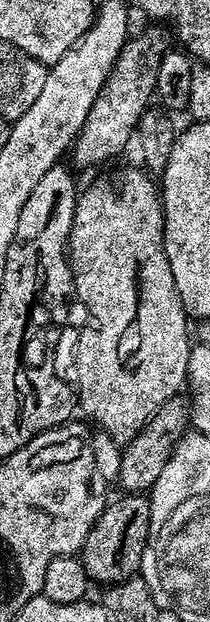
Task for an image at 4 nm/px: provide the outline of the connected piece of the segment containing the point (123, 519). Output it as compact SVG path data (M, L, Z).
M125 494L123 498L110 501L95 525L91 526L79 558L92 583L108 586L129 580L140 571L143 550L150 530L150 504L143 494Z

